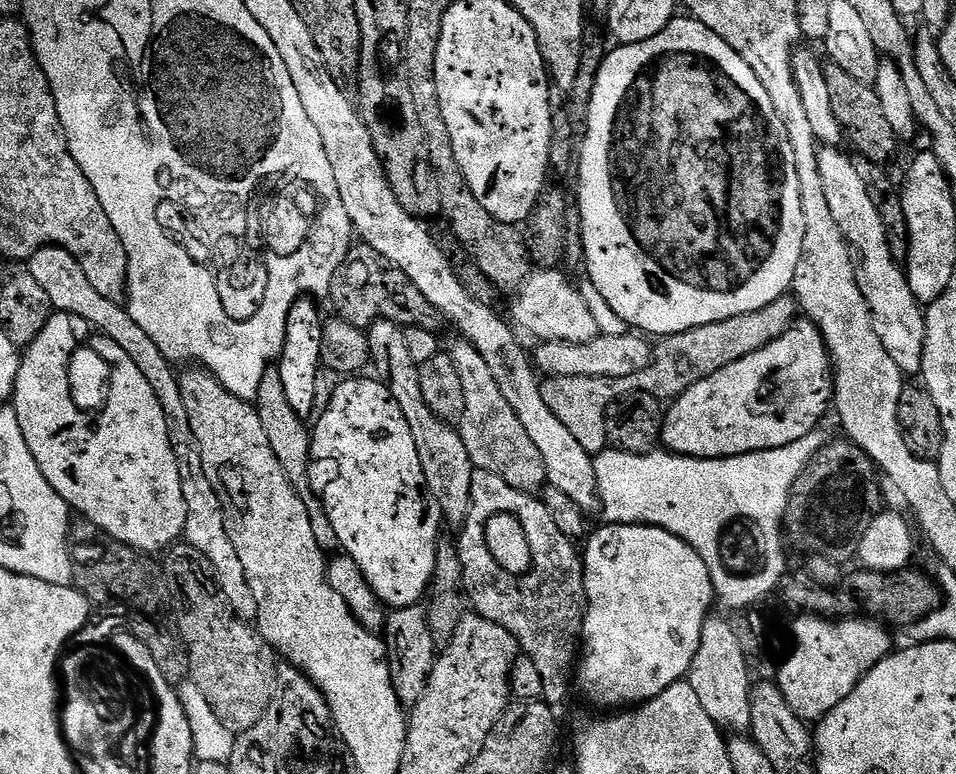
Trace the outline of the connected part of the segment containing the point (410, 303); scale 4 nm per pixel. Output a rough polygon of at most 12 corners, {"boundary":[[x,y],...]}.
{"boundary":[[363,242],[333,274],[337,317],[437,327],[436,307]]}

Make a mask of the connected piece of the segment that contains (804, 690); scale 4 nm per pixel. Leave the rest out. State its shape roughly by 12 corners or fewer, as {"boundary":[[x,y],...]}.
{"boundary":[[813,614],[774,680],[818,722],[893,651],[875,618]]}

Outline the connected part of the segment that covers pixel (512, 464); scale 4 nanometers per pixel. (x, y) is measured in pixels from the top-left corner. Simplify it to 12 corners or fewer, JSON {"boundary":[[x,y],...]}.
{"boundary":[[468,340],[446,354],[466,410],[473,469],[514,490],[545,487],[546,462]]}

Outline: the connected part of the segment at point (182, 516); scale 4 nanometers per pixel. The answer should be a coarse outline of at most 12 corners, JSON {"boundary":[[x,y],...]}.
{"boundary":[[73,317],[23,349],[22,438],[73,513],[141,554],[188,513],[168,419],[113,347],[93,417]]}

